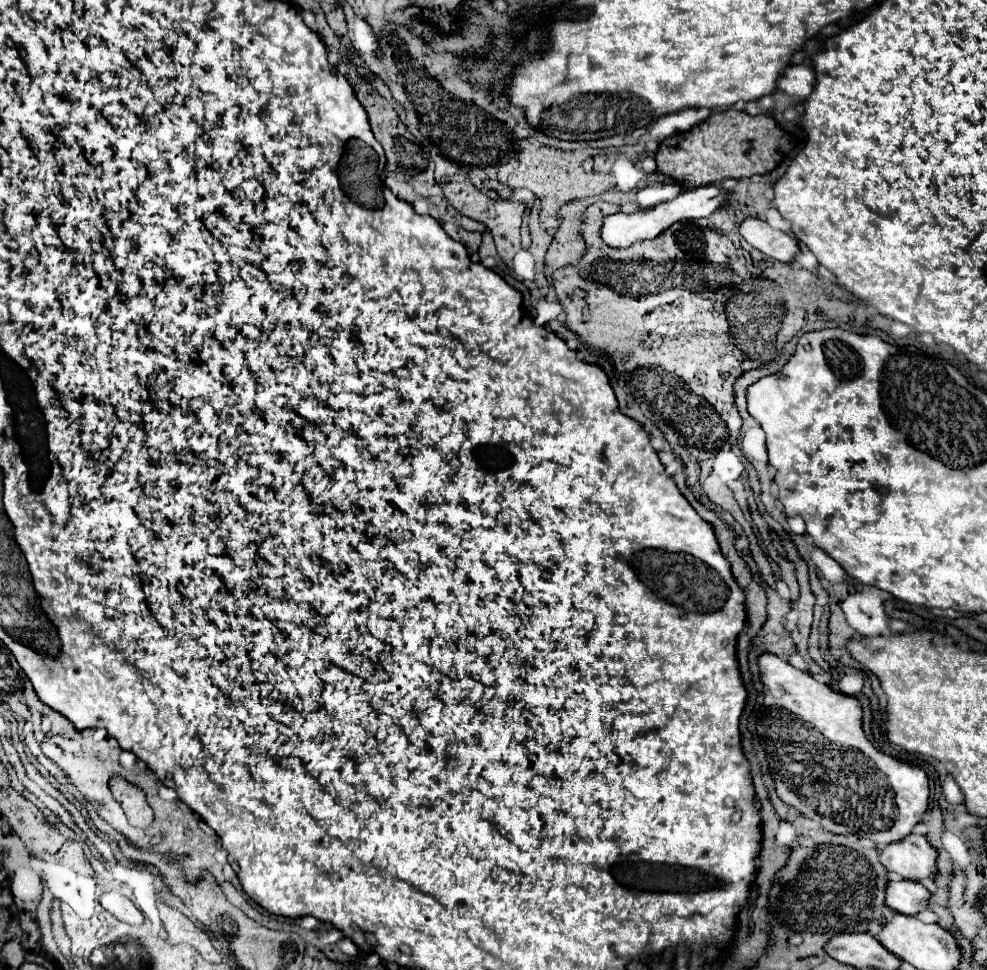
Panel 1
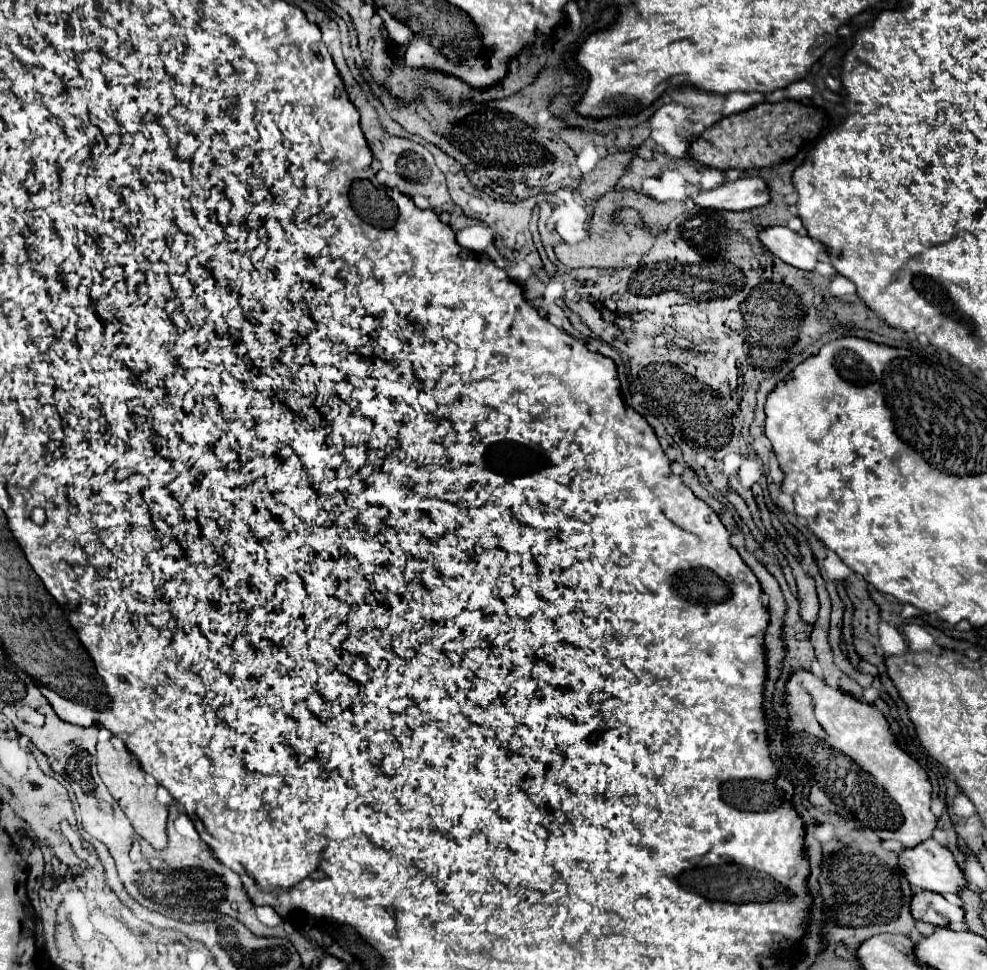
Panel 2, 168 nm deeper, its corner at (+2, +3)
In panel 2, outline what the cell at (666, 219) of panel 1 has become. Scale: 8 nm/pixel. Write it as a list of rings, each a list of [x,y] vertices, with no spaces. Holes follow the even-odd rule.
[[[743,177],[733,183],[723,183],[707,193],[699,193],[695,203],[709,209],[729,209],[747,211],[767,205],[771,199],[771,189],[763,177]]]

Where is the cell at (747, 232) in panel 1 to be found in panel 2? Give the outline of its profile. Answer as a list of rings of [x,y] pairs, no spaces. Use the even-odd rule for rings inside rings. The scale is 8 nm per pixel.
[[[769,227],[759,235],[759,239],[775,257],[803,271],[813,271],[819,257],[827,253],[823,243],[807,235],[799,235],[789,227]]]

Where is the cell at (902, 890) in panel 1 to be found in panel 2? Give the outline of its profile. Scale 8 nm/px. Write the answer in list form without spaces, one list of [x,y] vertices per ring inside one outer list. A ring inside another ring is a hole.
[[[921,891],[913,895],[911,913],[915,919],[937,925],[949,927],[951,923],[965,923],[965,909],[951,905],[943,895]]]

